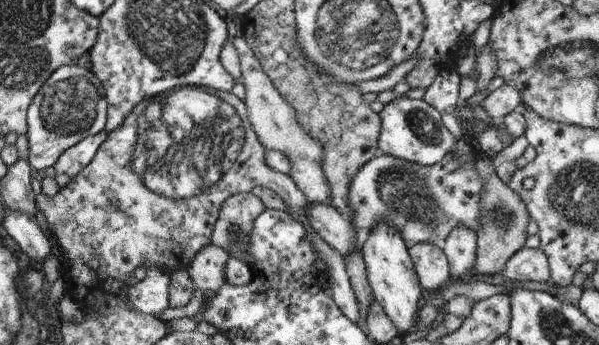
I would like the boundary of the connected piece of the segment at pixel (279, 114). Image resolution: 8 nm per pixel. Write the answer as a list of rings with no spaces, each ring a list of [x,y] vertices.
[[[233,36],[233,46],[235,47],[240,60],[241,77],[245,87],[245,97],[243,101],[247,105],[247,117],[253,131],[257,134],[263,147],[270,150],[277,150],[285,153],[285,157],[291,163],[289,175],[299,187],[299,191],[305,195],[310,203],[331,203],[331,188],[327,183],[327,178],[321,169],[323,161],[323,145],[309,137],[301,125],[299,125],[295,109],[281,97],[274,83],[263,71],[260,61],[249,47],[244,36]]]

